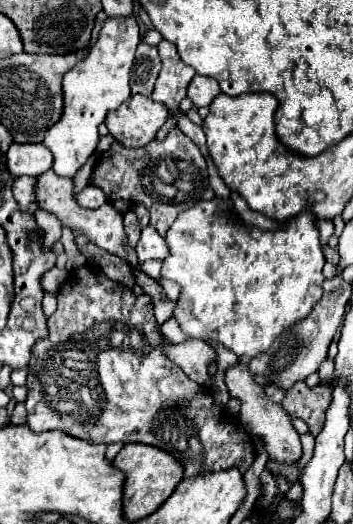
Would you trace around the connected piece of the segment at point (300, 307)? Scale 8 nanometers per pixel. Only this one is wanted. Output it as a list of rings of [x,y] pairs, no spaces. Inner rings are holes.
[[[215,198],[211,202],[199,202],[191,210],[179,214],[175,224],[167,230],[165,240],[169,244],[169,256],[163,260],[161,278],[173,280],[183,288],[175,310],[179,326],[191,338],[205,342],[217,340],[239,358],[247,354],[253,358],[265,352],[283,330],[305,318],[323,294],[321,282],[325,260],[321,254],[317,218],[311,210],[293,216],[283,228],[261,230],[245,224],[221,198]]]

